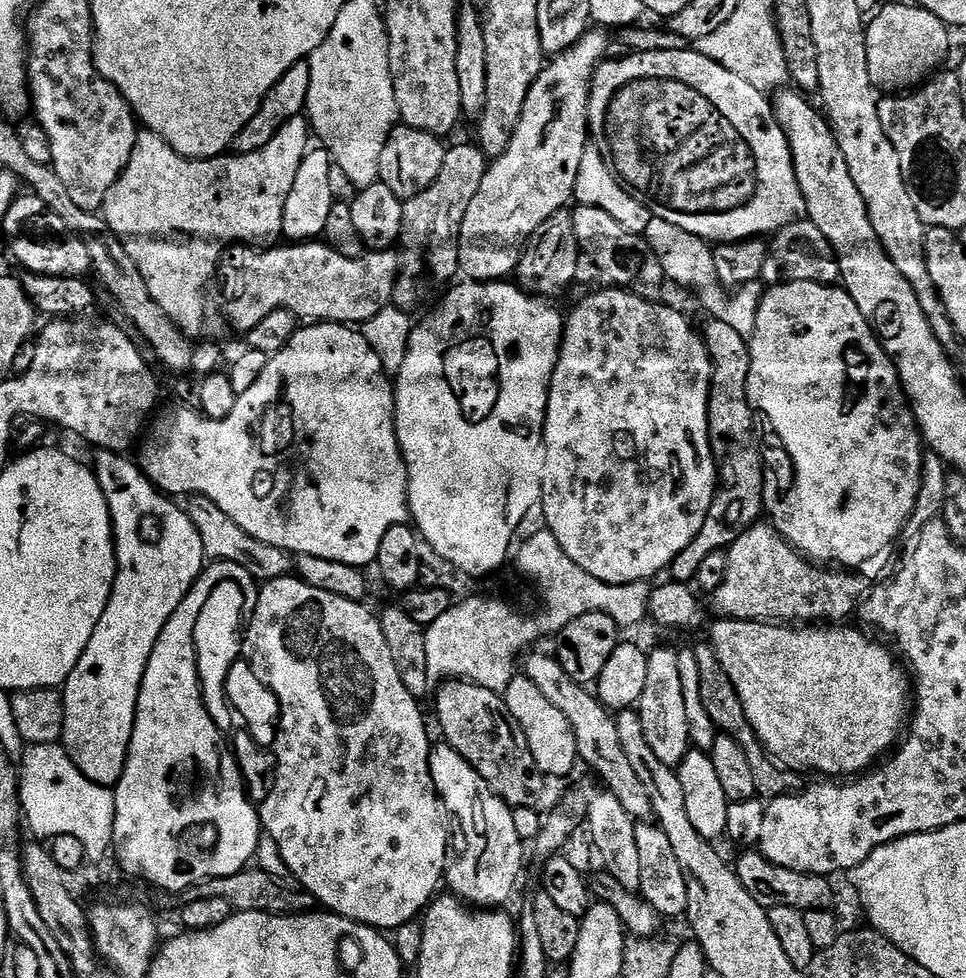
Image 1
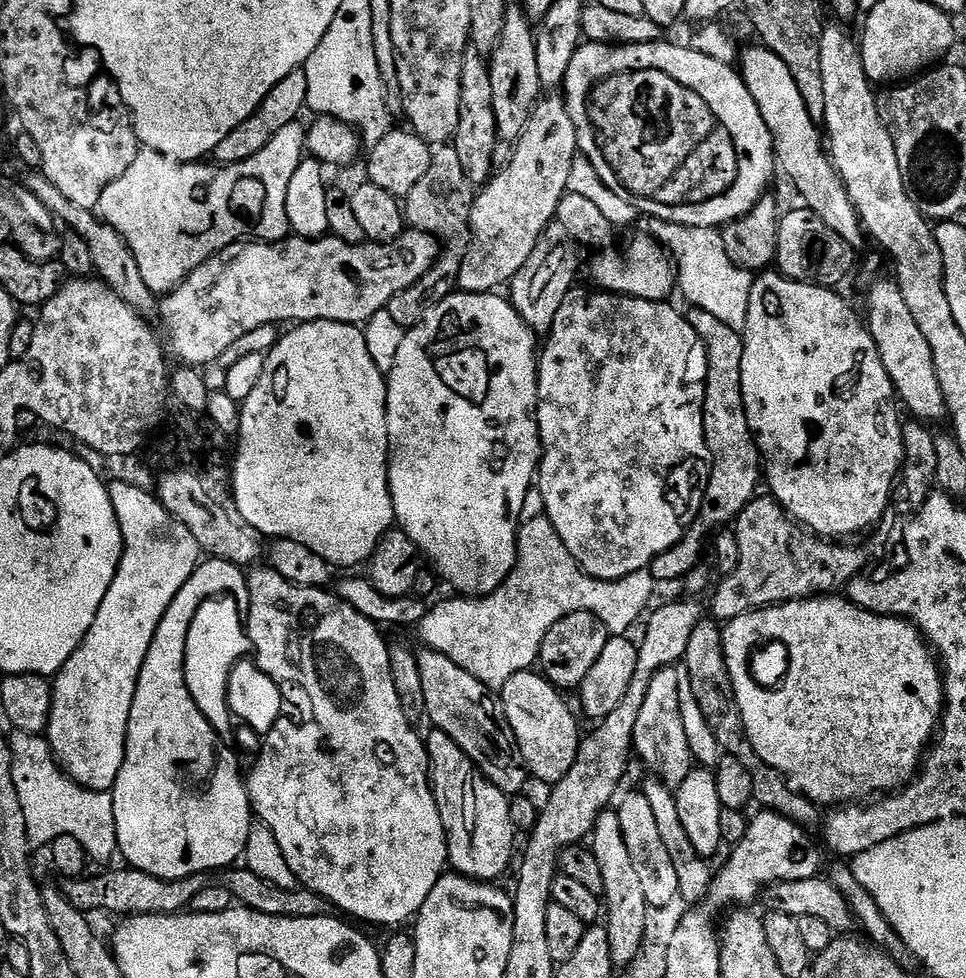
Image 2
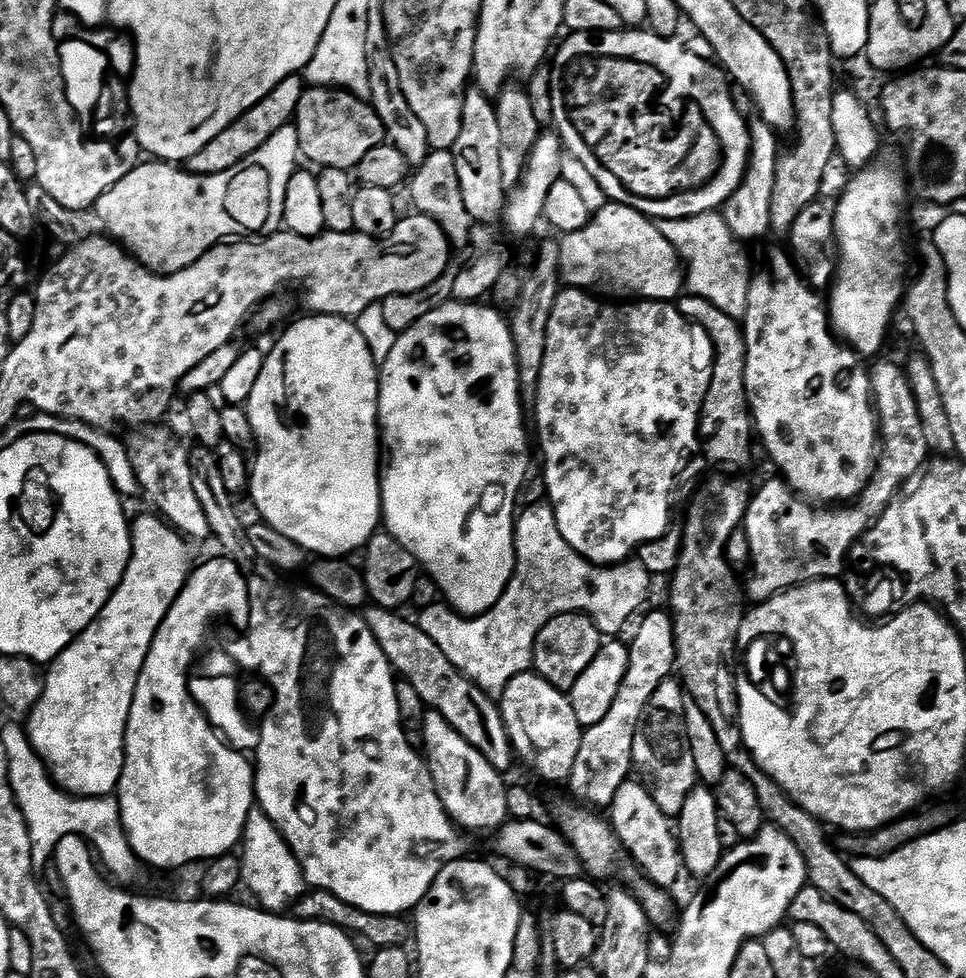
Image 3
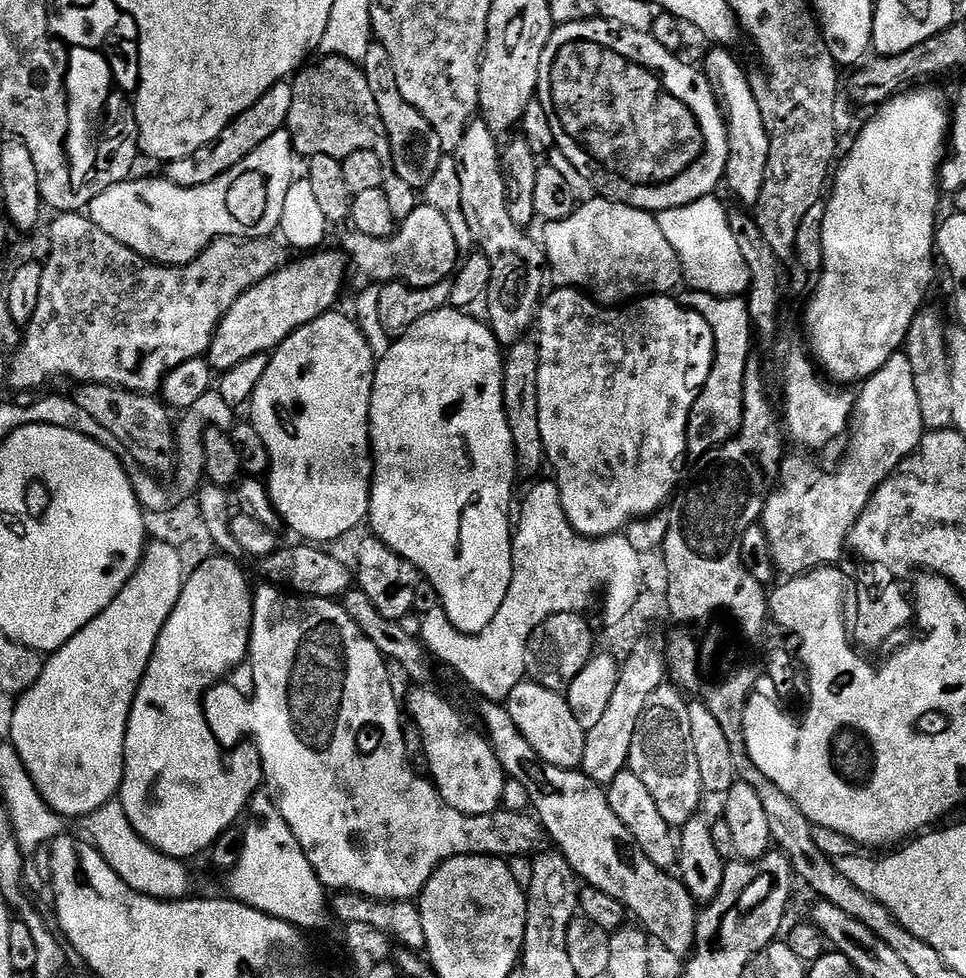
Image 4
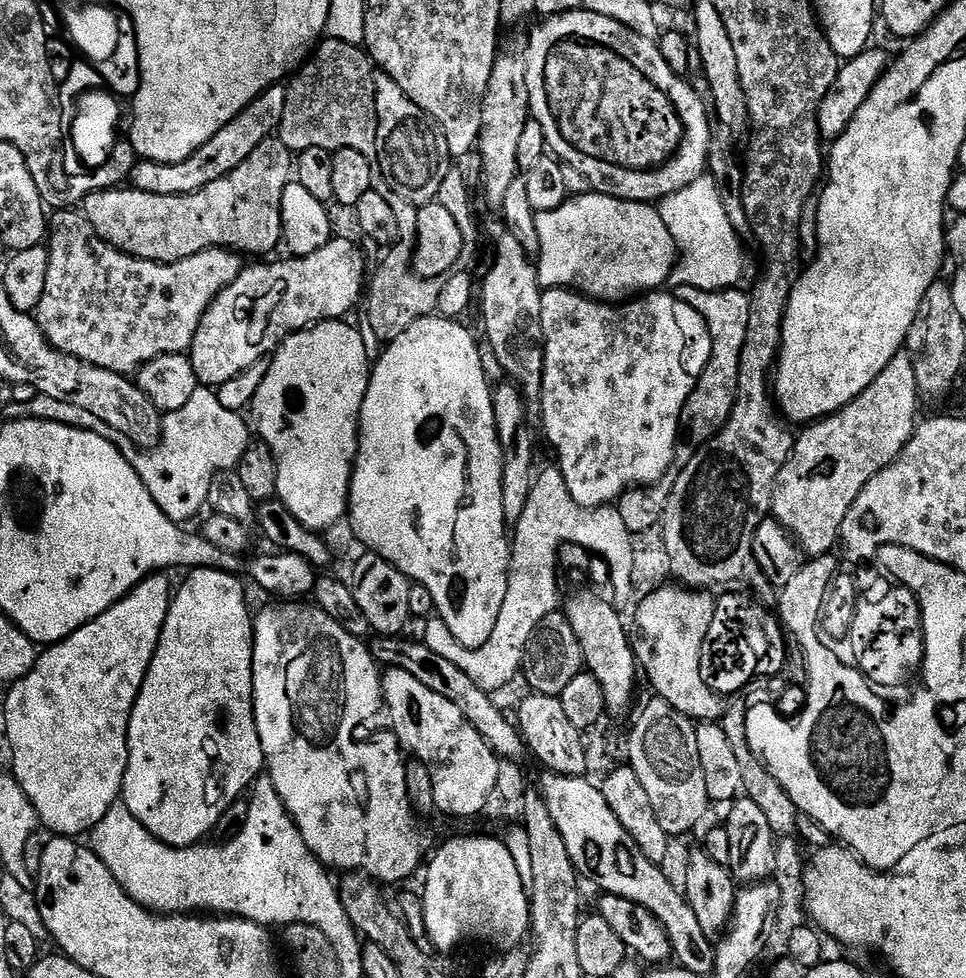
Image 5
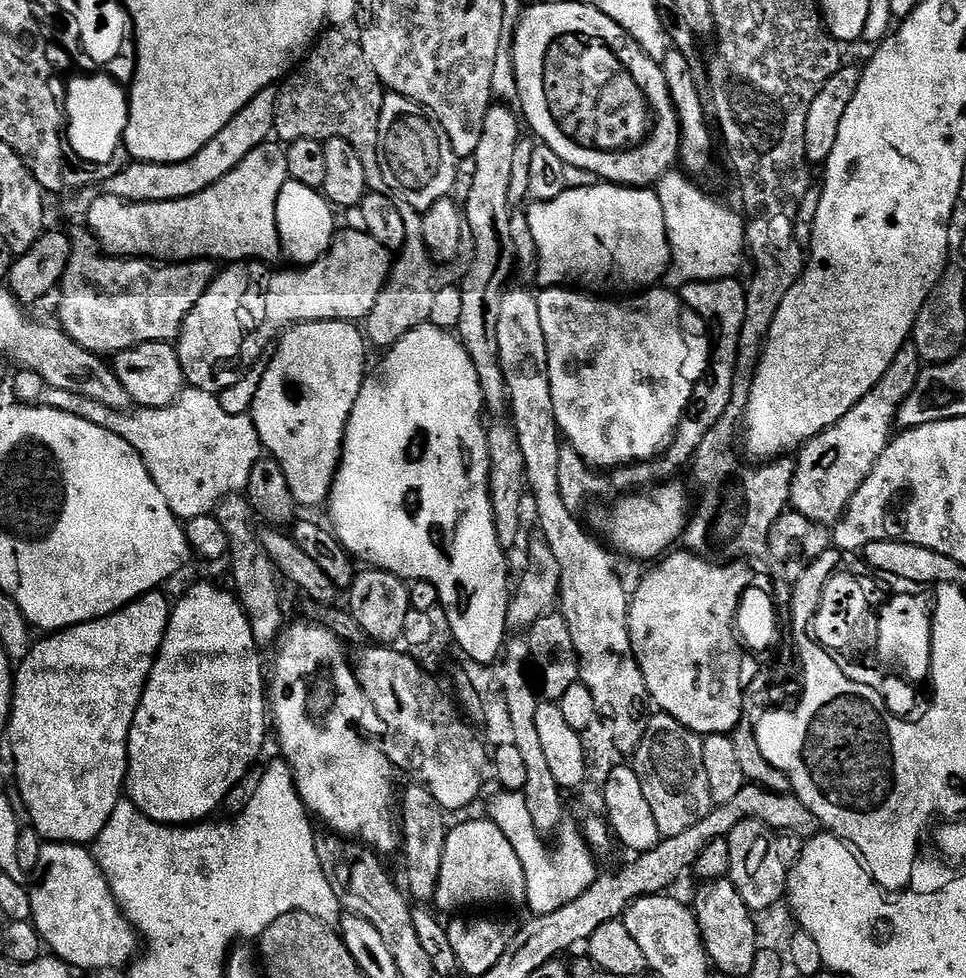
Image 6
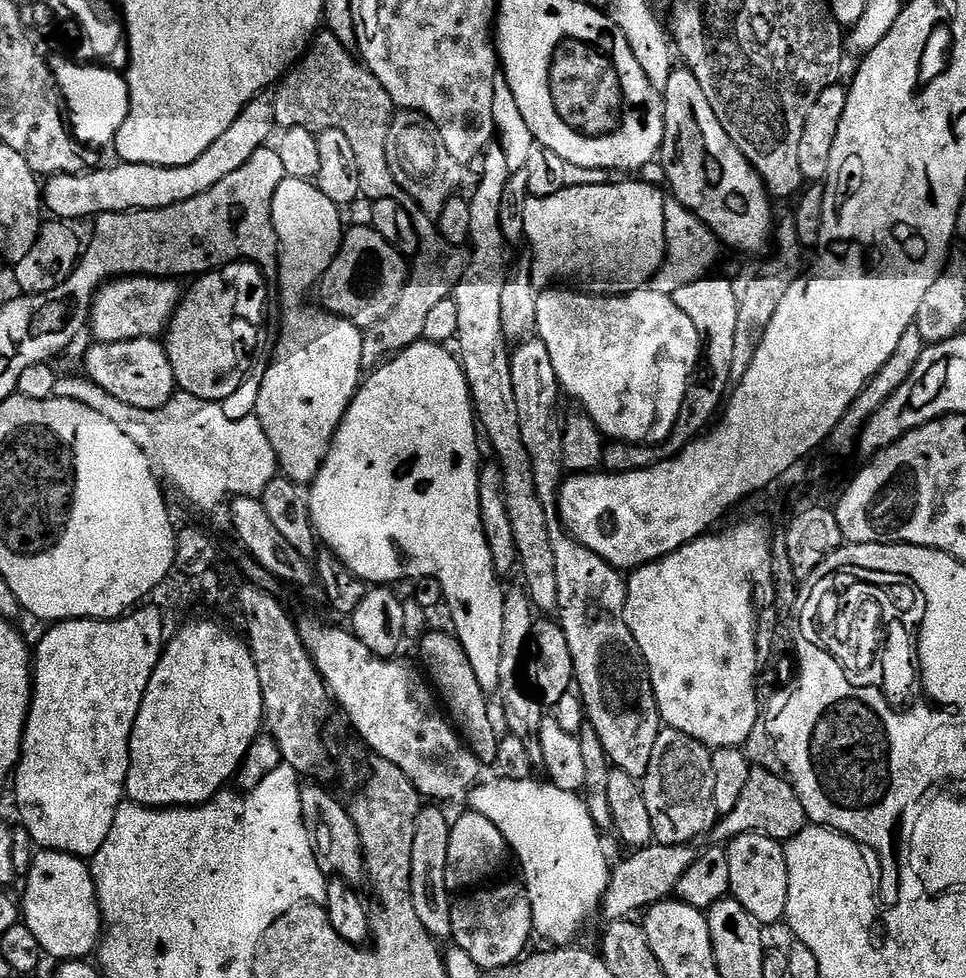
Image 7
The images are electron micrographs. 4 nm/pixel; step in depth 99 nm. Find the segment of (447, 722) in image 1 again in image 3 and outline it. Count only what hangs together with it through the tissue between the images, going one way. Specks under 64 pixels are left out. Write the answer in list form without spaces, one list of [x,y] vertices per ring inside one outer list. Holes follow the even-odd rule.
[[[379,606],[365,607],[362,615],[370,626],[374,638],[382,646],[386,658],[392,663],[393,669],[403,679],[408,680],[410,686],[414,686],[414,690],[418,690],[418,694],[422,694],[427,707],[433,712],[442,714],[442,718],[446,718],[446,722],[450,722],[450,726],[454,726],[454,730],[458,730],[458,734],[462,734],[462,738],[466,738],[466,742],[470,742],[470,746],[474,746],[474,750],[478,750],[484,755],[486,762],[490,762],[490,766],[494,766],[502,774],[508,774],[508,771],[512,768],[514,753],[512,751],[512,743],[508,737],[508,731],[504,725],[504,719],[500,713],[499,703],[489,696],[488,693],[483,692],[477,684],[467,680],[452,665],[450,658],[446,658],[446,654],[442,654],[442,650],[438,650],[438,646],[434,646],[434,638],[430,638],[430,634],[423,632],[415,619],[407,620],[406,617],[400,616],[404,614],[399,611]]]

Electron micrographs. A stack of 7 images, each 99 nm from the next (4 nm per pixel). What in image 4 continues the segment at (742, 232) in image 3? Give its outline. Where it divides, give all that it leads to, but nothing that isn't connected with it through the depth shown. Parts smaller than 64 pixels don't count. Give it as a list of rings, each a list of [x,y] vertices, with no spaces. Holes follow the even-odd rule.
[[[712,46],[709,49],[709,52],[704,56],[702,71],[714,90],[720,113],[724,115],[724,125],[728,135],[728,161],[726,162],[723,183],[726,188],[728,184],[729,190],[741,200],[739,201],[741,205],[755,206],[762,194],[762,186],[766,182],[766,162],[770,158],[770,140],[766,130],[766,122],[762,122],[762,110],[758,110],[758,98],[754,98],[749,73],[744,73],[743,66],[728,53],[731,51],[727,47]]]

